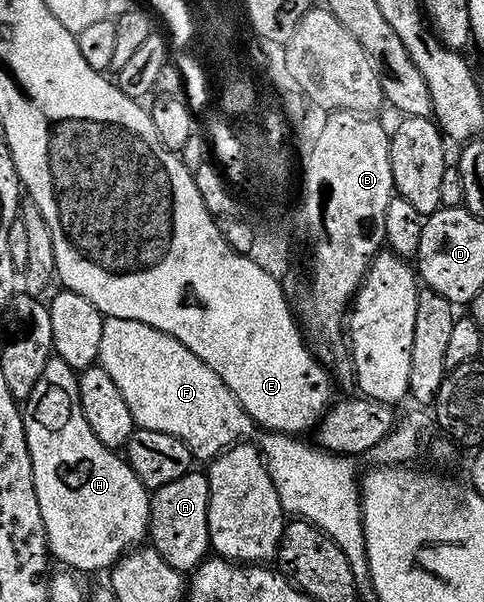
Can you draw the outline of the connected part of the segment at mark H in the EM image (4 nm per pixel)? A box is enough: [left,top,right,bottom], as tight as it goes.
[26,374,152,572]

